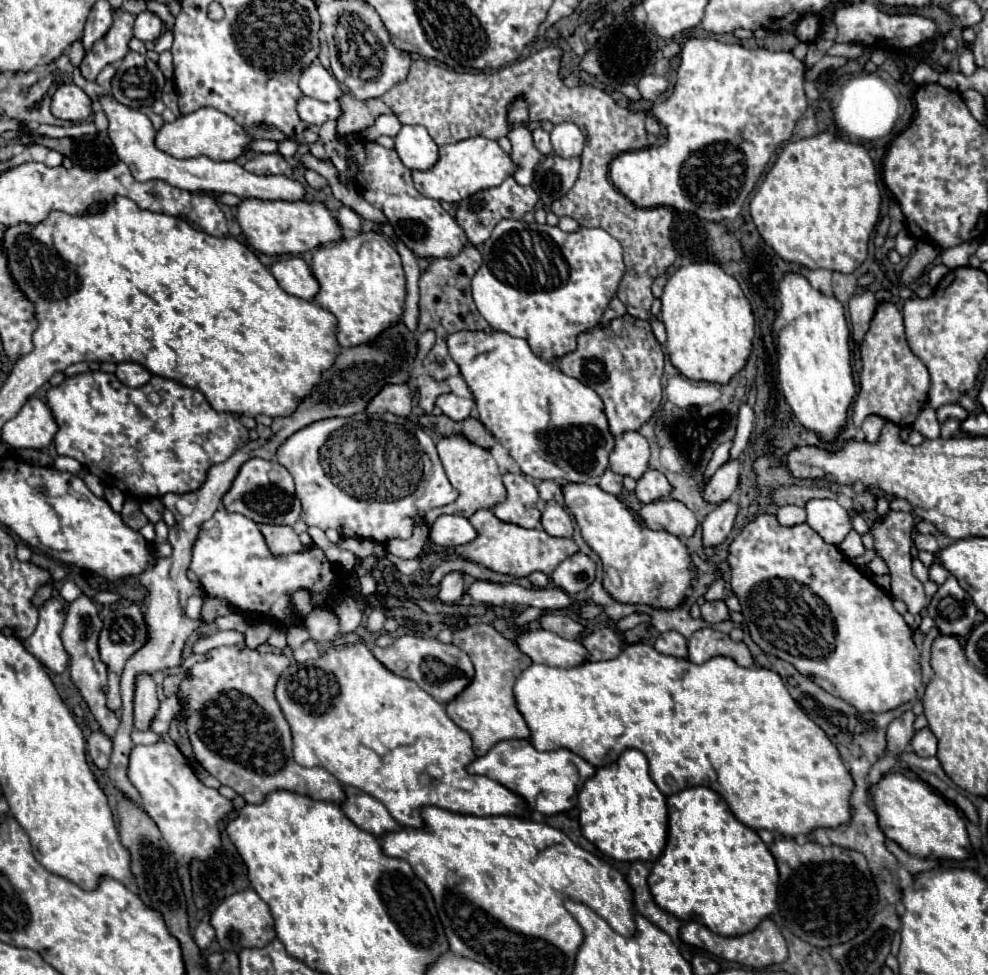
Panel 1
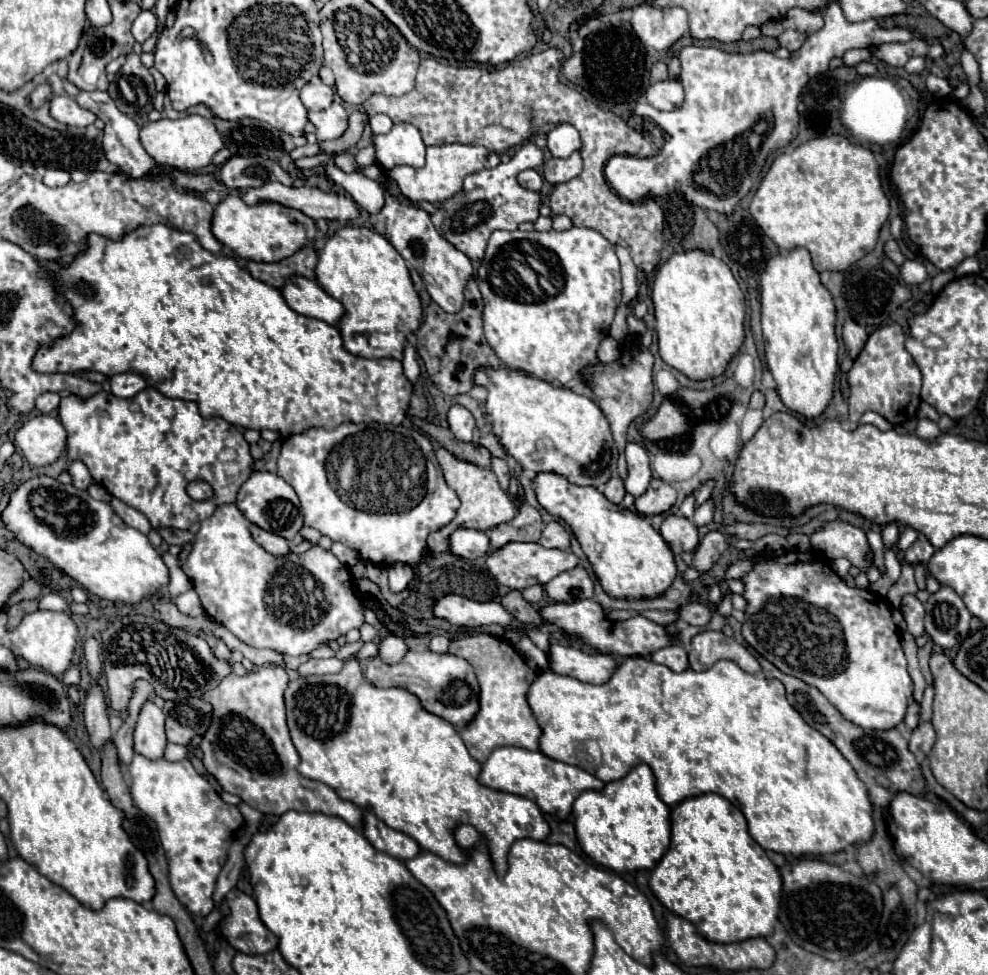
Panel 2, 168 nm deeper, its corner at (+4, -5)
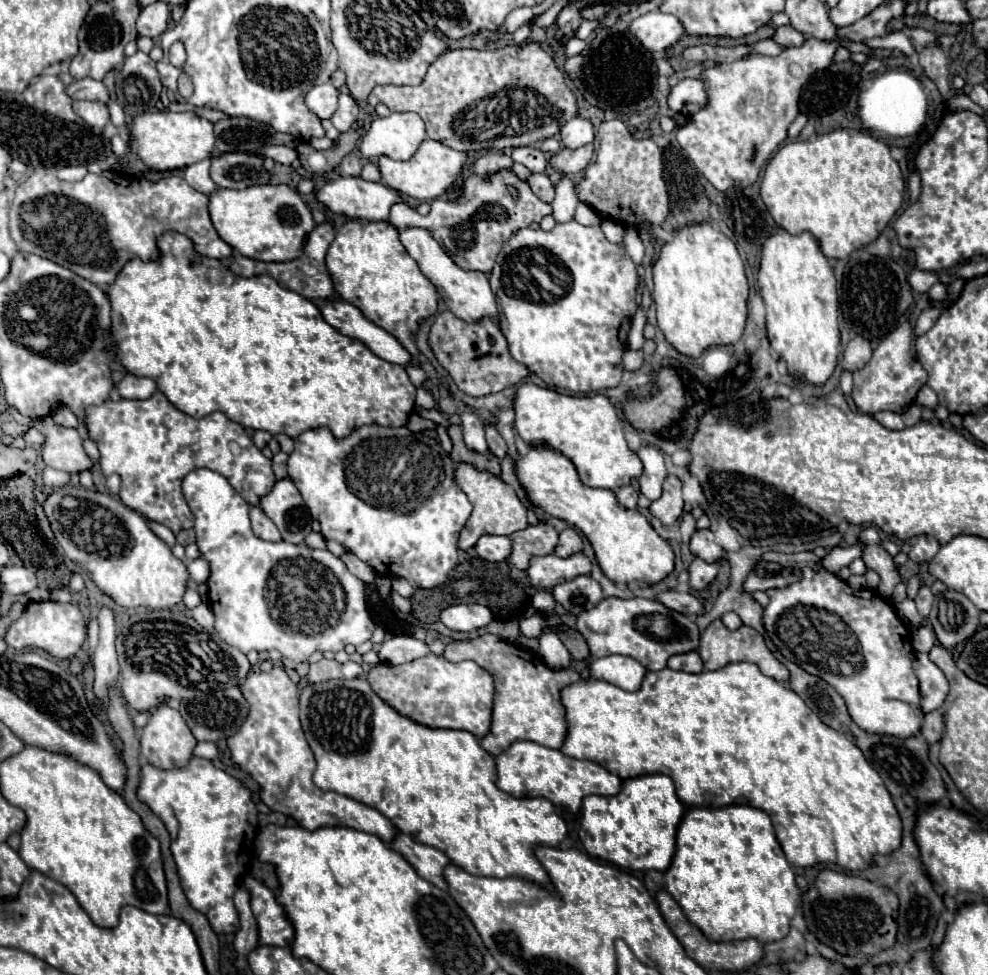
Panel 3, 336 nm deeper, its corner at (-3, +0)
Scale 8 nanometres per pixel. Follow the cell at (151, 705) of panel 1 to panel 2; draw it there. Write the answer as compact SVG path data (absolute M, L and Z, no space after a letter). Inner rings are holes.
M146 701L142 705L134 731L134 751L148 759L158 759L162 757L166 743L164 713L152 701Z

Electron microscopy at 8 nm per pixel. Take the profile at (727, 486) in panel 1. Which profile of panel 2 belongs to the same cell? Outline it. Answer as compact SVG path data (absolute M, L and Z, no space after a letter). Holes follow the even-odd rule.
M710 497L706 503L702 503L702 505L696 509L692 521L694 521L696 525L708 525L708 523L712 523L714 511L716 511L716 507L714 507L714 499Z

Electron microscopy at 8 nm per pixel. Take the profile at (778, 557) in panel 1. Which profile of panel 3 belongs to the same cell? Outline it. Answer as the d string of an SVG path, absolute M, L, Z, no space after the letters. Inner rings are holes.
M803 568L803 578L783 590L767 590L771 602L765 608L765 628L785 658L799 664L805 672L829 682L847 702L853 722L867 734L911 738L921 730L923 710L919 706L919 680L913 674L911 634L897 618L893 608L869 590L853 590L827 570Z

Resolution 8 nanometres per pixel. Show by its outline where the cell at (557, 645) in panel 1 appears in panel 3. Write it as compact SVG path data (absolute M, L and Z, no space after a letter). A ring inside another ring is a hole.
M603 656L603 658L595 658L589 662L591 668L591 676L595 680L603 680L609 682L617 688L623 690L639 690L641 682L647 674L647 668L641 666L641 662L637 662L631 656Z

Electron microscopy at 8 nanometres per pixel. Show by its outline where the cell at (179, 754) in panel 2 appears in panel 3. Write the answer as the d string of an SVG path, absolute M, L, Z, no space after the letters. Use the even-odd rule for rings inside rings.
M199 742L199 744L195 746L195 756L207 758L207 760L215 760L215 758L219 756L219 748L217 748L217 744L213 744L213 742Z

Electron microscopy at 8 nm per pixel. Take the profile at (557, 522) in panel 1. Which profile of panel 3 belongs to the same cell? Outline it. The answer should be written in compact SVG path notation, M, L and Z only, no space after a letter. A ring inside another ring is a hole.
M567 528L559 534L559 542L557 542L557 548L555 548L555 554L559 558L569 558L569 556L573 556L581 550L583 550L583 542L581 542L581 536L575 530Z

